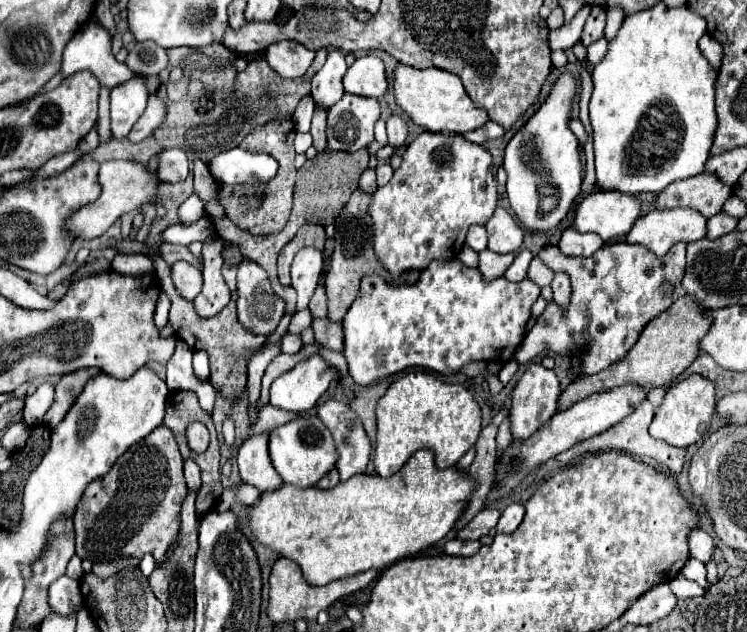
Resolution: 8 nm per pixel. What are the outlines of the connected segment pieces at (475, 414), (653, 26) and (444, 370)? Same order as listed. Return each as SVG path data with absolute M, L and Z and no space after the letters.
M414 371L398 381L394 381L384 397L378 401L376 407L376 417L378 417L378 443L376 443L376 457L374 457L374 467L380 477L390 477L394 475L412 455L416 449L430 449L436 453L436 465L440 469L454 467L460 457L476 443L480 429L482 429L482 411L472 393L460 385L460 383L442 383L430 373Z
M658 1L654 7L638 11L630 17L626 17L616 33L616 37L608 43L608 51L604 59L594 67L592 81L594 81L594 93L590 99L590 121L594 129L594 165L596 165L596 185L602 191L620 191L620 193L660 193L664 191L670 183L682 181L694 175L704 173L704 165L710 157L710 147L714 141L714 131L716 131L716 111L714 111L714 93L716 93L716 79L718 71L708 63L708 59L700 53L698 41L706 33L706 21L704 17L696 15L688 5L682 7L668 7L664 1Z
M458 259L432 261L414 285L404 287L388 285L378 275L364 277L360 293L342 321L348 373L358 385L370 385L408 367L424 367L442 375L452 375L472 361L492 359L496 363L508 363L526 337L526 323L538 295L540 287L530 279L512 283L506 277L500 277L486 283L476 269L466 267Z

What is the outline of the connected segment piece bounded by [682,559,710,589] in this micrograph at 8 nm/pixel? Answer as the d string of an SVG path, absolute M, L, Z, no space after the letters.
M690 559L686 565L684 565L684 569L682 569L682 575L686 577L686 579L690 579L690 581L696 581L700 587L704 587L704 589L708 589L708 581L706 581L706 567L704 567L704 563L702 561L698 561L698 559Z

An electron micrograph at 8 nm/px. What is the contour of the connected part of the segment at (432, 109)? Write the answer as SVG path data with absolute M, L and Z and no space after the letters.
M400 65L396 69L396 83L394 83L396 103L398 107L420 127L436 133L466 133L484 127L490 119L486 109L476 107L468 97L462 81L458 75L442 71L442 69L416 69Z

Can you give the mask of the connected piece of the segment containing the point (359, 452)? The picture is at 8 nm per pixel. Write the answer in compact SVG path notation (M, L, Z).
M328 399L324 405L318 407L318 417L326 423L336 439L340 451L340 459L336 465L340 481L350 479L356 473L364 473L370 461L372 443L352 407L348 403Z

